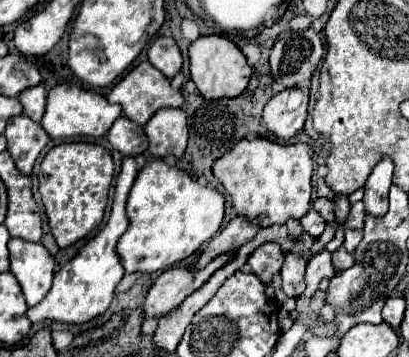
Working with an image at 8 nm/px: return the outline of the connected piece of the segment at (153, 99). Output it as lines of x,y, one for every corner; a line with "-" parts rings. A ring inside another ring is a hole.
142,61
142,63
140,63
138,67
134,67
126,77
122,77
122,79
112,87
112,91
106,95
106,99
108,99
110,103
122,105
124,115
126,115
130,121
138,123
138,125
146,125
146,121
148,121
158,109
162,109
162,107
182,107
182,103
184,103
182,93
176,91
176,89
172,89
170,81
168,81
158,69
154,69
148,61

